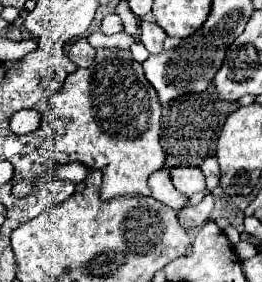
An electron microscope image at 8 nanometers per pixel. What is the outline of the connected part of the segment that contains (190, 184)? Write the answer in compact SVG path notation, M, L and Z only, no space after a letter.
M179 166L179 168L169 168L171 180L175 184L175 188L183 194L183 196L193 196L197 192L205 190L205 176L199 168L195 166Z

